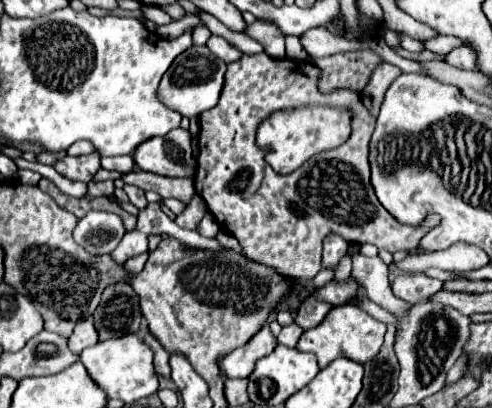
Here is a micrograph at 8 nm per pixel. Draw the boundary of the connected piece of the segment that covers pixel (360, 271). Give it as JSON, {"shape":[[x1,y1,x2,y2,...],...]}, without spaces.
{"shape":[[362,254,352,256,352,276,360,280,360,286,366,290,366,296,382,306,384,310,402,316,410,308,408,302,398,300,392,294,390,282,388,282,388,266,376,256,376,258,366,258]]}

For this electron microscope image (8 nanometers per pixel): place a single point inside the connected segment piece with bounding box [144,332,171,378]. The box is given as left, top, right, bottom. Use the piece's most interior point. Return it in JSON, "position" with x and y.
{"position":[161,357]}

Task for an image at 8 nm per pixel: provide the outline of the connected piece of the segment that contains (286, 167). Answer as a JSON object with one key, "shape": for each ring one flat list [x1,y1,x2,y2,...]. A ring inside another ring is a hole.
{"shape":[[308,106,308,108,290,108,286,112,274,112,258,126,256,144,264,148,266,152,264,160,278,174,290,174,314,154,344,144,352,132,350,120,352,112,348,108,330,108,330,106]]}

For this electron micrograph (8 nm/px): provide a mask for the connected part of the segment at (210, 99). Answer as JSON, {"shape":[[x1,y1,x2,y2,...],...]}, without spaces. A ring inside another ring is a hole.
{"shape":[[190,46,174,60,174,64,162,76,158,86,158,100,170,110,176,110,186,118,194,118,200,112,210,110,214,104,218,104,218,96,224,84,224,72,226,64,218,60,206,46]]}

